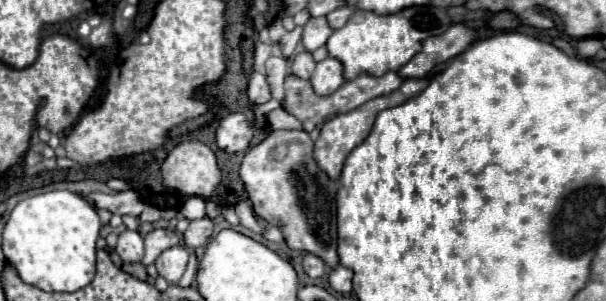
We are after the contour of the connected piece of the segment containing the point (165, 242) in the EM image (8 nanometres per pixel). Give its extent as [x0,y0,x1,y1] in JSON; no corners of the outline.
[142,227,180,265]

